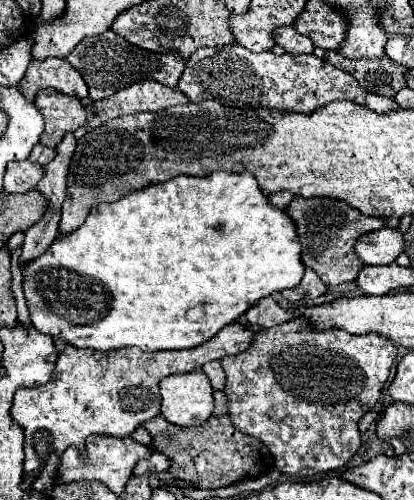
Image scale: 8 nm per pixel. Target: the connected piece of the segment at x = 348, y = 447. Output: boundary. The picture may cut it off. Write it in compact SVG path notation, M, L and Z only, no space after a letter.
M293 319L271 329L261 329L247 351L221 359L227 375L223 393L227 395L231 421L239 431L261 439L271 451L277 463L275 467L295 477L311 477L339 469L357 453L361 447L357 423L379 401L381 387L397 357L397 347L377 333L351 335L341 329L315 331L305 325Z

